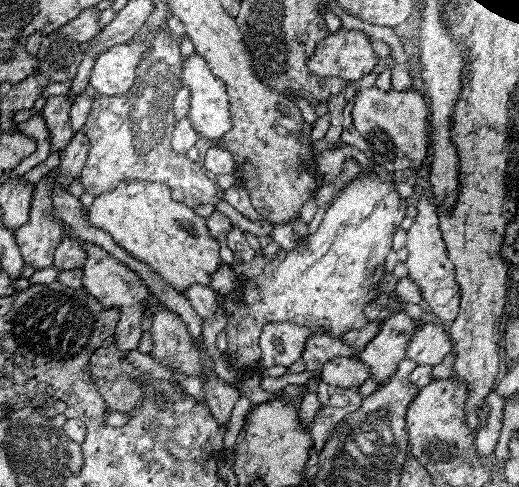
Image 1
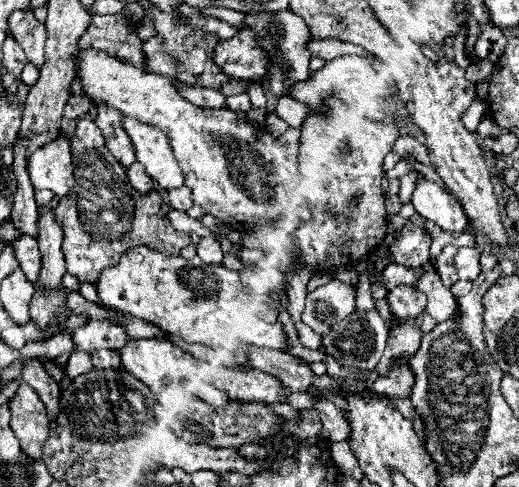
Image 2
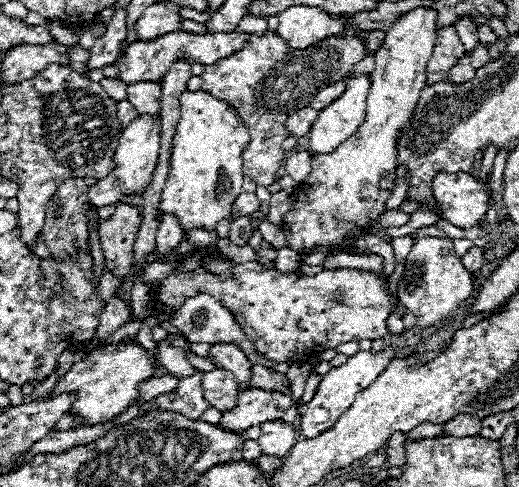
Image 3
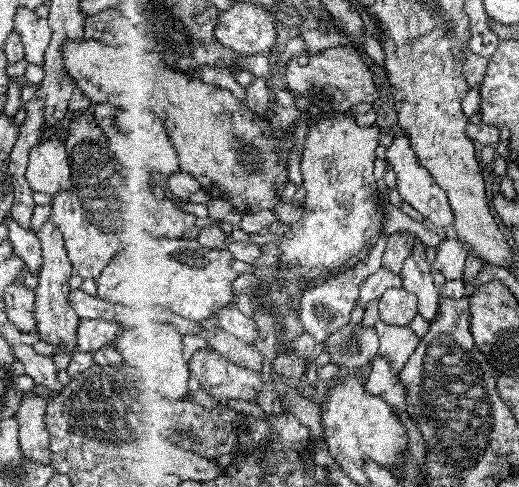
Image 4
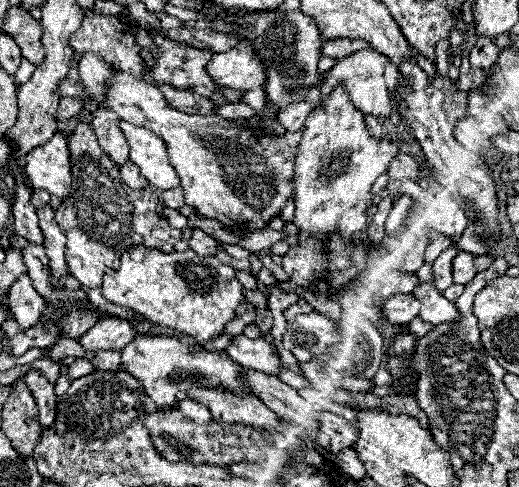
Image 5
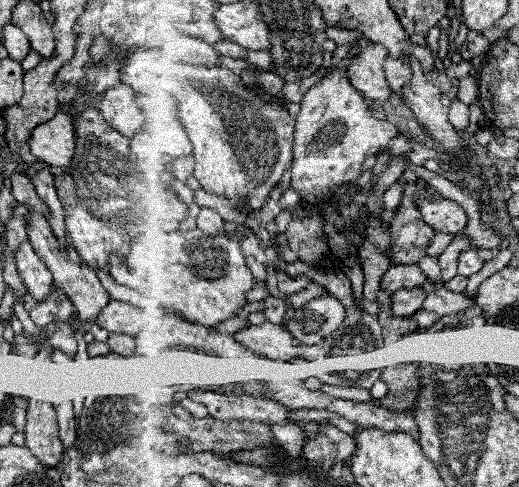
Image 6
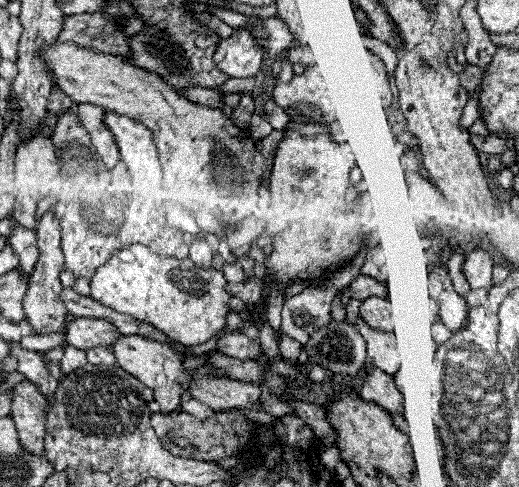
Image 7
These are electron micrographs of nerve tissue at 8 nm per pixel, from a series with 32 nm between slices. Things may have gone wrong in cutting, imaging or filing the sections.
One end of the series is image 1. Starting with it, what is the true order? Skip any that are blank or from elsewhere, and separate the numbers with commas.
1, 3, 4, 7, 2, 5, 6

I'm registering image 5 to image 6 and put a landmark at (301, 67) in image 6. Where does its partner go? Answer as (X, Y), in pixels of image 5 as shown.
(295, 95)

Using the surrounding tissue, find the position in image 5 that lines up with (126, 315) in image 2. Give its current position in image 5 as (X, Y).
(128, 312)

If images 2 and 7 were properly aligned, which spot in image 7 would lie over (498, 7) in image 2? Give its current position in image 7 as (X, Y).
(487, 15)

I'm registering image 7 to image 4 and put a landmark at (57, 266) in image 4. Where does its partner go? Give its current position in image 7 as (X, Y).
(51, 261)

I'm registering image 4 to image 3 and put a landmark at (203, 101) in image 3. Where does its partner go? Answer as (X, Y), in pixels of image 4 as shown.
(106, 277)

